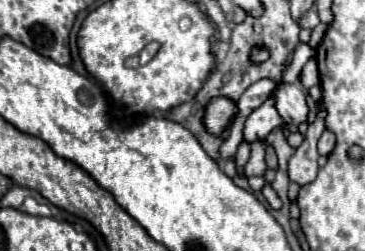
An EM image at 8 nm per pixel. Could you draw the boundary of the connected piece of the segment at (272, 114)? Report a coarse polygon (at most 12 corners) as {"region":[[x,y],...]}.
{"region":[[273,96],[249,114],[243,140],[265,138],[283,120]]}

